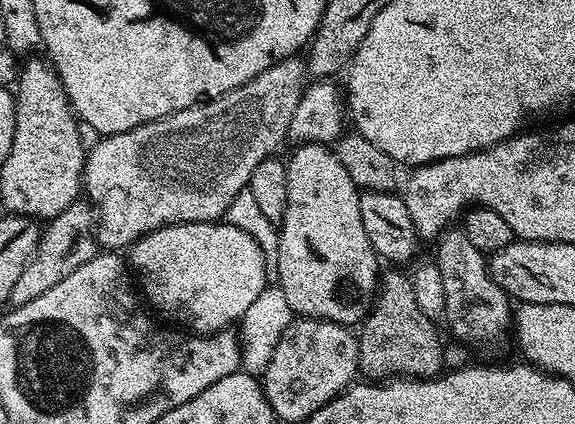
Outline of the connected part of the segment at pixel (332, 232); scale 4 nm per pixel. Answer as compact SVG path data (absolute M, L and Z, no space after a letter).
M309 143L296 146L294 150L295 156L286 160L289 197L281 226L278 228L277 286L285 293L285 301L289 301L296 316L328 319L342 327L354 328L362 324L371 312L375 297L379 294L381 278L381 260L373 245L369 245L369 237L365 237L365 225L361 221L360 188L356 187L349 173L345 173L345 165L341 165L330 146Z

